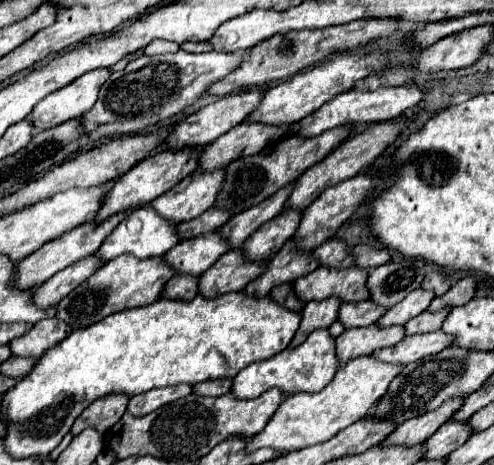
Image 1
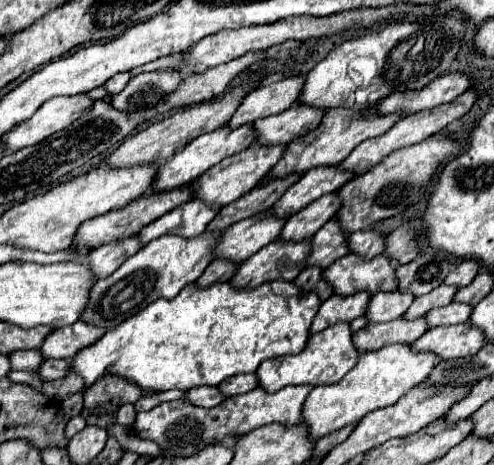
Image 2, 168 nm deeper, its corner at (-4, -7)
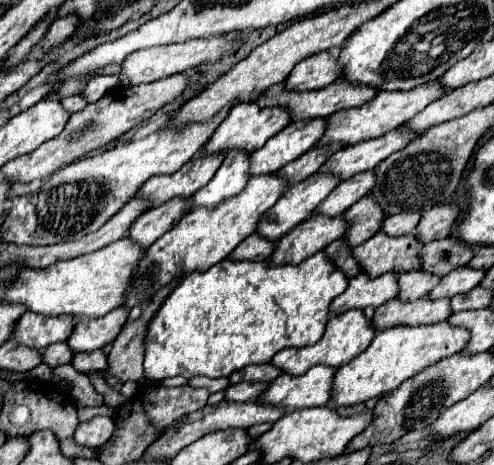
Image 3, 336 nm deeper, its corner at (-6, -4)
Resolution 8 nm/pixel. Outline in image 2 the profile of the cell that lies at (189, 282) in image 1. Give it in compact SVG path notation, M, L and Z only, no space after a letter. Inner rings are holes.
M214 259L208 267L206 267L206 271L198 277L198 281L196 281L196 285L200 287L200 289L206 289L206 287L210 287L210 285L214 285L214 283L224 283L224 281L230 281L230 277L234 275L234 271L236 271L236 263L230 263L230 261L222 261L222 259Z

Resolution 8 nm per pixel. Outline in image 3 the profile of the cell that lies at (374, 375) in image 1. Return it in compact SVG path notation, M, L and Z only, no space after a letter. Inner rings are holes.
M448 320L436 324L422 326L394 326L388 330L380 330L372 344L350 360L348 366L342 366L334 376L332 402L336 406L352 406L366 402L374 396L388 394L398 388L410 376L422 372L424 368L436 364L438 360L462 352L470 340L470 332L460 326L450 326Z

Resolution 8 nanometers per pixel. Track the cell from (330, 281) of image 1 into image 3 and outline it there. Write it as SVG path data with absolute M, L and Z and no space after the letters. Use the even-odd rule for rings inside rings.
M378 232L356 246L354 256L372 278L390 270L420 270L420 240L416 234L388 236L386 232Z

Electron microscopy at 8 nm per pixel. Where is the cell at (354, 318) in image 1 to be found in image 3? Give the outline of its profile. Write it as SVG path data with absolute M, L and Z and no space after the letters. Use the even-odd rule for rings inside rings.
M416 270L416 272L402 272L398 276L398 284L400 284L400 294L398 298L404 298L406 302L416 300L426 296L436 284L440 282L440 276L432 276L424 270Z

